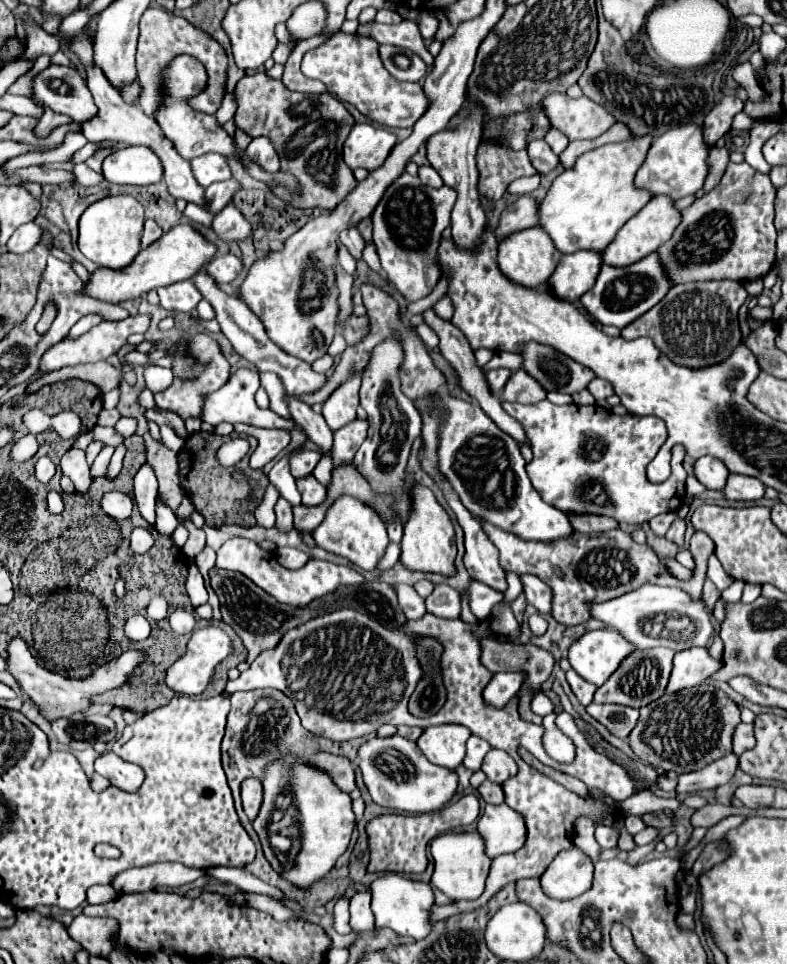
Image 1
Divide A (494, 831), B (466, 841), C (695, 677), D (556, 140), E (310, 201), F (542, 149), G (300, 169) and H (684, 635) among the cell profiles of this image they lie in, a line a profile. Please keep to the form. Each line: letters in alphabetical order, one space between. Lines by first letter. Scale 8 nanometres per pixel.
A
B
C
D
E G
F
H

